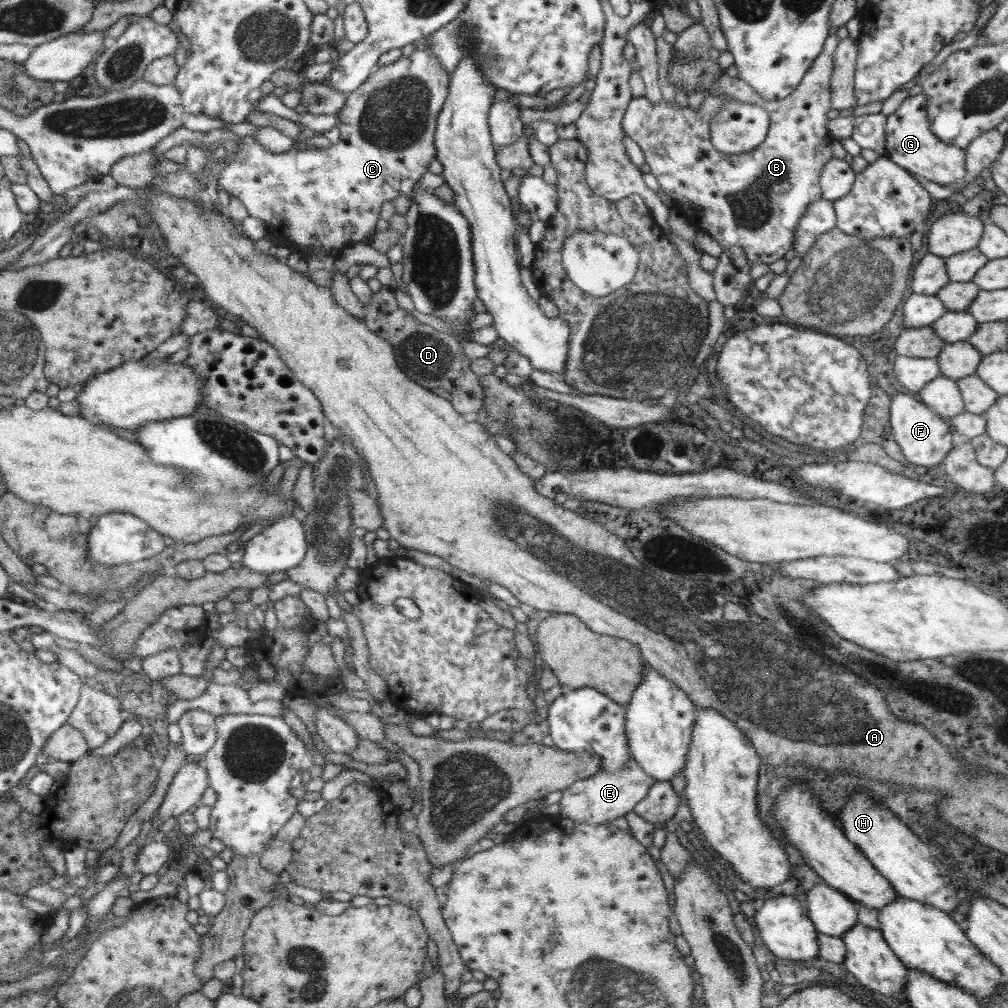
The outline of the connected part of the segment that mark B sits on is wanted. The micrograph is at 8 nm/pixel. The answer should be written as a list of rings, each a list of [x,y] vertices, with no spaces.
[[[830,34],[830,36],[824,41],[822,52],[814,59],[814,62],[810,65],[810,68],[806,71],[806,74],[802,77],[800,84],[788,95],[786,98],[780,100],[766,100],[758,94],[754,88],[749,84],[746,84],[744,80],[740,77],[730,77],[726,73],[719,76],[719,79],[715,82],[715,88],[717,92],[723,96],[723,98],[733,98],[733,100],[739,100],[740,102],[757,104],[764,108],[769,114],[769,132],[767,133],[766,139],[762,144],[759,144],[756,148],[752,149],[750,152],[743,152],[741,154],[724,154],[712,146],[711,136],[710,136],[710,121],[712,117],[721,109],[723,106],[723,100],[720,97],[713,97],[708,95],[697,111],[694,111],[691,107],[682,108],[676,101],[668,102],[662,98],[662,100],[657,104],[653,105],[648,98],[644,97],[633,97],[629,102],[627,111],[623,116],[621,122],[621,128],[624,135],[628,136],[630,139],[634,140],[636,144],[642,149],[645,156],[645,162],[651,168],[651,173],[657,178],[660,188],[665,192],[665,194],[671,198],[674,202],[674,207],[679,210],[686,219],[689,220],[690,224],[693,224],[698,231],[703,231],[712,237],[721,248],[726,248],[727,246],[739,246],[744,249],[745,257],[748,262],[753,264],[770,264],[776,262],[783,258],[784,254],[790,250],[793,246],[793,238],[795,236],[795,228],[798,226],[800,217],[807,211],[808,205],[811,202],[822,199],[822,189],[820,188],[819,178],[824,165],[833,157],[830,151],[830,144],[834,138],[828,132],[828,121],[830,120],[826,113],[832,108],[830,104],[830,83],[832,80],[833,73],[833,60],[836,47],[838,46],[839,40],[836,34]]]

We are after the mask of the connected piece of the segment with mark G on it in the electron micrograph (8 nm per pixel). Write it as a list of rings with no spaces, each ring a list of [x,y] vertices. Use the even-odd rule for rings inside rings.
[[[924,94],[910,95],[893,114],[887,116],[884,128],[886,155],[892,162],[906,168],[918,178],[944,185],[962,182],[968,176],[965,149],[944,144],[930,132],[926,103]]]

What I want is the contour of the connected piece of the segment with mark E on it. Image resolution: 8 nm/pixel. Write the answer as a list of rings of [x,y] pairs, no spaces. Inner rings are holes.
[[[633,759],[627,762],[625,768],[615,772],[598,771],[591,777],[572,783],[562,791],[562,798],[559,801],[560,815],[576,823],[586,823],[590,825],[602,825],[614,822],[618,817],[625,817],[633,811],[656,782],[648,776],[644,769]]]

